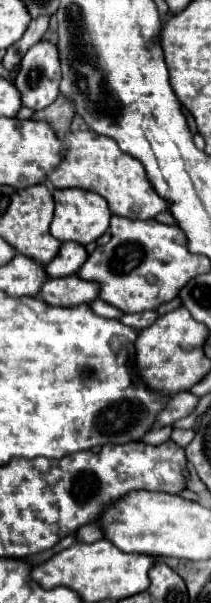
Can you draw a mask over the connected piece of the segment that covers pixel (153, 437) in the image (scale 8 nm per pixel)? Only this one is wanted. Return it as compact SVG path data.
M172 425L153 429L151 430L151 432L148 432L147 434L145 434L142 442L145 442L151 445L159 445L163 442L170 440L172 431L173 431Z

